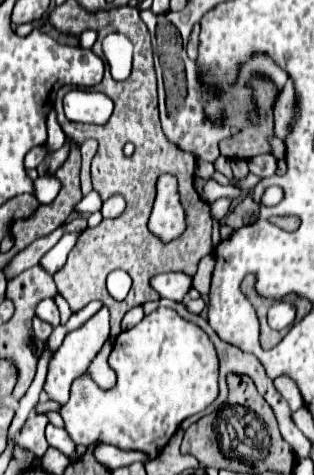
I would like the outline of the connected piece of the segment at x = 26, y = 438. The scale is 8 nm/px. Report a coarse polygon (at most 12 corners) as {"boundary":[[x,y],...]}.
{"boundary":[[46,415],[26,421],[18,447],[42,457],[48,449]]}

